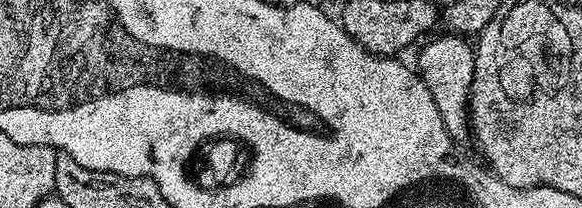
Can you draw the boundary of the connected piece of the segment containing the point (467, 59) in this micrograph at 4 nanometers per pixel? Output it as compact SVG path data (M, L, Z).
M454 33L442 34L436 39L428 38L418 48L420 51L417 70L422 75L429 93L433 93L433 101L437 105L437 113L441 113L441 121L445 121L445 129L451 134L452 140L459 141L468 138L469 135L469 104L475 68L475 49L464 36Z

